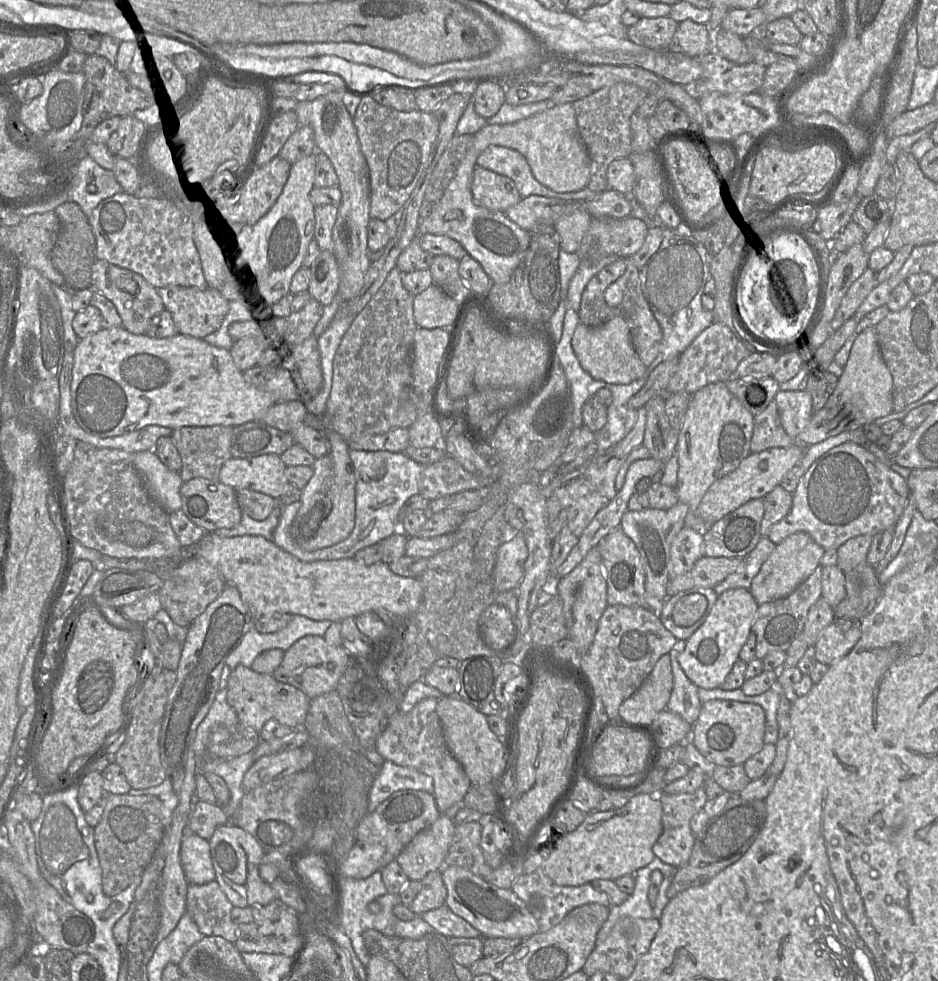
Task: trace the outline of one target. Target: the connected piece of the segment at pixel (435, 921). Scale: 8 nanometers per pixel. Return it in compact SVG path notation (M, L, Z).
M447 904L423 913L421 918L445 937L482 937L480 931L456 915Z

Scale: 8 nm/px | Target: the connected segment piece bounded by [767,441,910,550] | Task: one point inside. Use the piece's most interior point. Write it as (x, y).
(846, 492)

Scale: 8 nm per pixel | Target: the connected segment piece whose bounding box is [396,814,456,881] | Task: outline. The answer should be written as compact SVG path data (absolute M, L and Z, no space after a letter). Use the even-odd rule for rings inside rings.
M442 814L431 826L422 830L402 850L396 861L410 880L422 880L429 872L438 871L454 837L455 823Z

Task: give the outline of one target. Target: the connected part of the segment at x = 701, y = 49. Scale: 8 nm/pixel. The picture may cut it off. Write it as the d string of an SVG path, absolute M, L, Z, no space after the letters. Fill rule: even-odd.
M690 19L679 23L673 46L690 57L702 57L713 49L707 25Z

